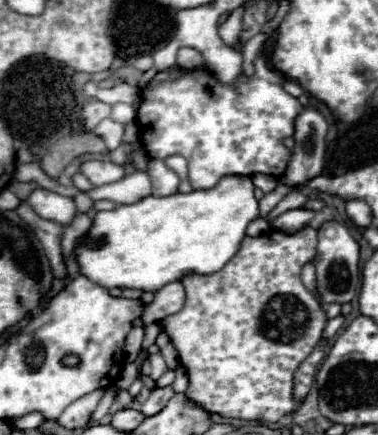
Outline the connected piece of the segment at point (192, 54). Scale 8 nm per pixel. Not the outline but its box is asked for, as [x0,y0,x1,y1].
[177,47,203,69]

